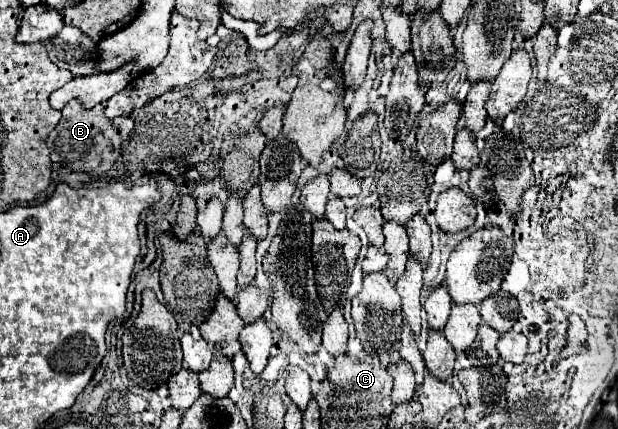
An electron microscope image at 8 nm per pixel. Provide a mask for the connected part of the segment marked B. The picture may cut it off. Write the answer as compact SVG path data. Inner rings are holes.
M79 101L67 103L67 107L61 111L59 125L49 133L49 149L51 149L51 161L59 167L69 167L73 171L83 171L87 175L99 175L107 169L111 169L113 161L121 153L121 143L129 137L133 129L131 117L117 117L107 119L105 107L95 105L93 109L83 109Z

